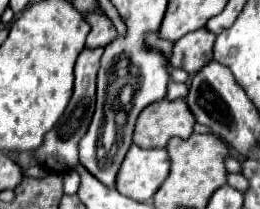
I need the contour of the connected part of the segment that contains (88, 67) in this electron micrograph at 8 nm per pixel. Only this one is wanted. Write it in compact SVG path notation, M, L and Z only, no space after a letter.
M83 48L81 50L81 54L75 62L75 92L71 96L71 102L69 102L67 110L63 112L63 116L59 118L59 122L55 124L55 128L45 136L43 146L35 152L39 162L43 166L47 166L45 170L49 170L49 172L67 172L67 170L71 170L71 166L77 164L77 146L79 146L79 140L83 138L83 134L87 132L93 110L95 110L95 78L97 78L101 54L103 54L103 48L99 48L99 50Z

